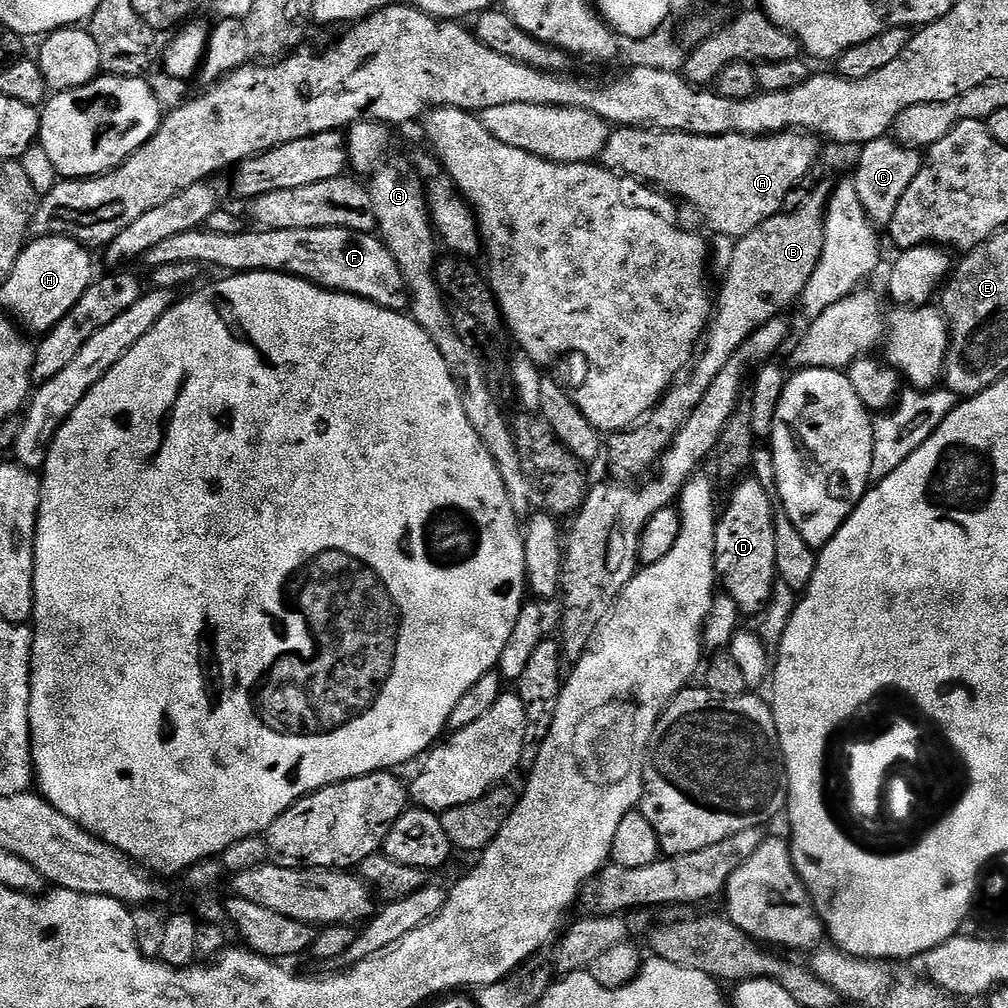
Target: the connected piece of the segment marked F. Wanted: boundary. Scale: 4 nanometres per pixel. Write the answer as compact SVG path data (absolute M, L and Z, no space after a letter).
M266 228L238 234L197 230L166 238L166 242L154 246L154 250L142 258L142 264L148 270L174 262L194 262L201 266L213 264L216 268L228 268L224 270L232 274L286 272L329 290L363 296L382 308L392 308L392 296L400 291L403 293L406 288L402 270L383 239L371 232L355 232L349 228Z

